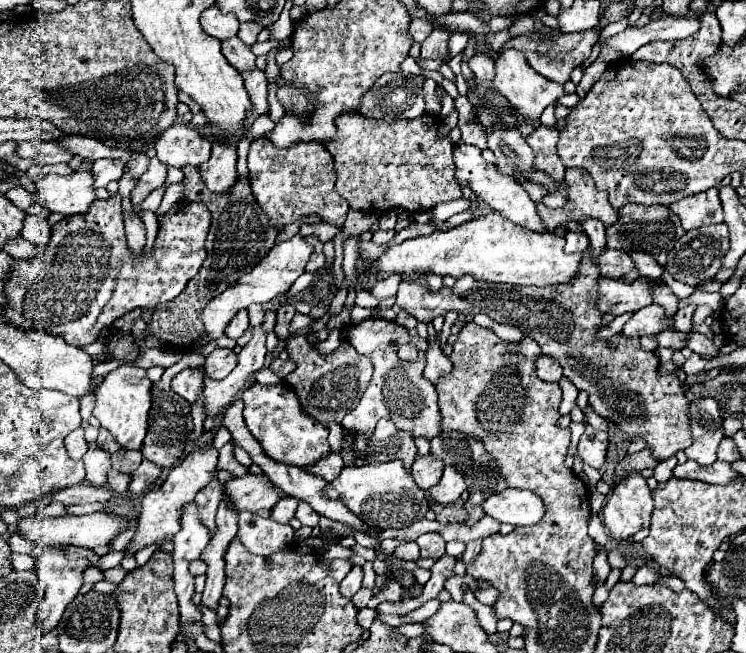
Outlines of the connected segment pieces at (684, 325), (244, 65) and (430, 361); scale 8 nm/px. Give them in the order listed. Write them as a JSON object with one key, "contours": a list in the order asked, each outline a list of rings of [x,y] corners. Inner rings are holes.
{"contours":[[[[686,305],[686,307],[682,307],[682,309],[676,311],[676,315],[674,315],[674,327],[678,331],[690,331],[694,309],[696,309],[694,305]]],[[[230,37],[222,41],[222,55],[228,59],[228,63],[238,69],[238,71],[246,71],[246,69],[254,69],[254,53],[250,51],[248,45],[244,45],[238,37]]],[[[438,341],[430,343],[430,345],[428,345],[428,353],[426,353],[424,377],[426,377],[432,385],[436,385],[440,377],[450,375],[450,367],[452,367],[452,363],[450,363],[450,359],[442,353]]]]}

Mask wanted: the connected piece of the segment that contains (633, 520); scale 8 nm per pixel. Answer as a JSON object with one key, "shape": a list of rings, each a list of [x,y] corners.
{"shape":[[[630,471],[614,485],[612,495],[608,495],[608,503],[602,509],[602,523],[614,539],[628,539],[650,525],[652,509],[654,501],[646,479],[640,471]]]}

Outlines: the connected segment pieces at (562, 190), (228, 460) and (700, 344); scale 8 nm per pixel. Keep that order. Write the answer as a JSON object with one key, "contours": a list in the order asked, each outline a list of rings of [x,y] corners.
{"contours":[[[[561,184],[553,194],[549,194],[542,199],[542,202],[550,208],[563,208],[567,204],[567,187]]],[[[226,443],[226,445],[220,449],[218,469],[230,471],[230,475],[234,475],[234,477],[242,477],[242,475],[246,475],[246,473],[248,473],[248,469],[246,469],[244,465],[240,465],[240,463],[234,459],[234,453],[232,453],[232,443]]],[[[690,331],[690,333],[686,333],[688,335],[688,339],[686,339],[686,345],[694,351],[694,353],[698,353],[698,355],[712,355],[712,357],[716,357],[720,351],[714,347],[714,343],[712,343],[712,339],[708,339],[706,335],[702,335],[702,333],[698,333],[698,331]]]]}

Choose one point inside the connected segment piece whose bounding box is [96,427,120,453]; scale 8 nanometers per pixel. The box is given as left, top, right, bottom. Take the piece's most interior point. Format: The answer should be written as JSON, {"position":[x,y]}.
{"position":[105,440]}

